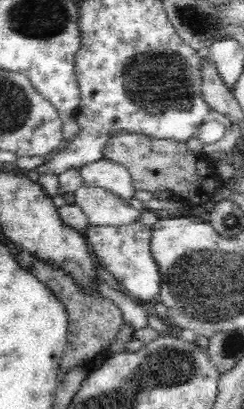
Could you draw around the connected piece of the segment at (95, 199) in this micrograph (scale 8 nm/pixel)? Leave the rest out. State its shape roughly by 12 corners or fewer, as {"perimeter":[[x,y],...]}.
{"perimeter":[[81,185],[74,203],[88,225],[131,225],[141,213],[99,186]]}

